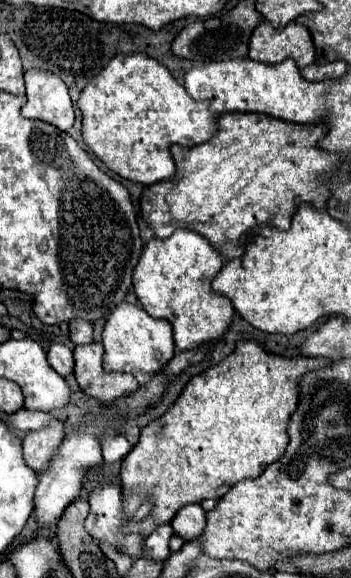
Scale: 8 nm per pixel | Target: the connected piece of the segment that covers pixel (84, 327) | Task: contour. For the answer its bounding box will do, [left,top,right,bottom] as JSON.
[69,320,93,344]

